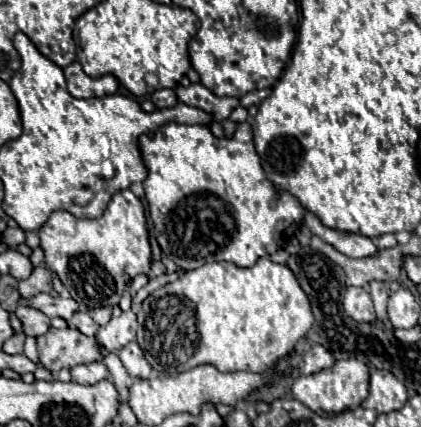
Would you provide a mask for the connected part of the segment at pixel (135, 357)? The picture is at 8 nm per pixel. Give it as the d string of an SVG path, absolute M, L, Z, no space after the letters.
M133 341L129 345L125 345L125 349L119 351L119 359L123 361L127 373L135 379L149 379L151 377L151 365L145 361L143 351L139 349L139 345Z

